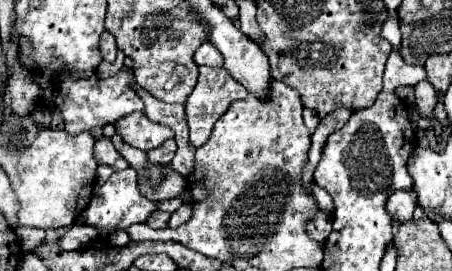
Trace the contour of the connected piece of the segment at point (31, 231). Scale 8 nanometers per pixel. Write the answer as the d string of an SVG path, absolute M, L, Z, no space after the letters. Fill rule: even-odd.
M16 228L16 236L20 240L20 246L24 252L32 252L36 246L44 242L44 230L40 228Z

